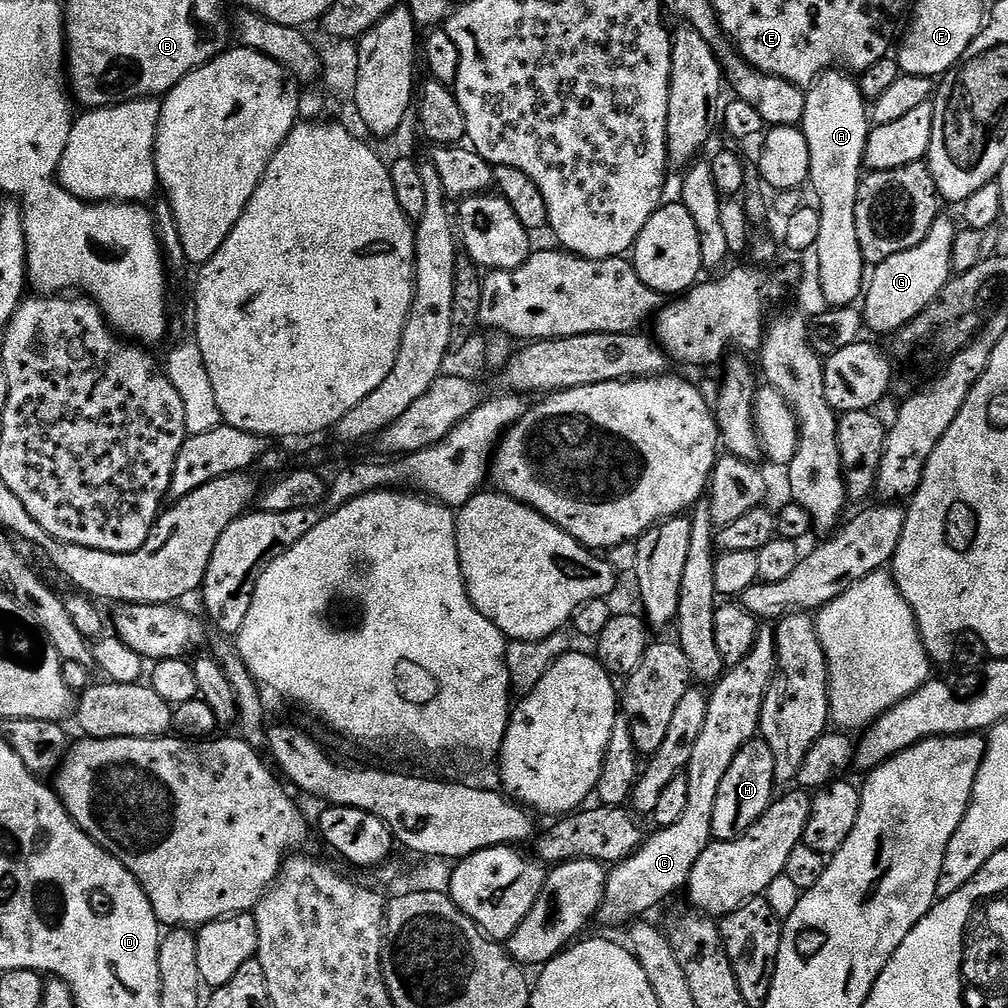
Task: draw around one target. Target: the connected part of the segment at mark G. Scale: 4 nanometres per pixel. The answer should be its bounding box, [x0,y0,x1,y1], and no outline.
[862,218,958,334]

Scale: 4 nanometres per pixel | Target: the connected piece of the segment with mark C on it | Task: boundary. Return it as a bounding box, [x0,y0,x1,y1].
[598,626,776,926]

